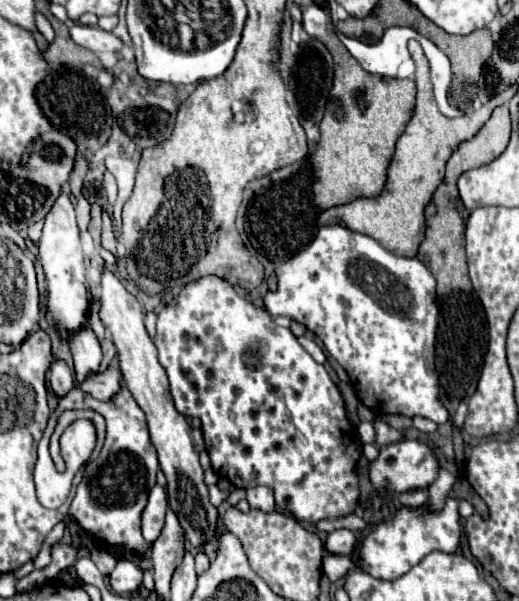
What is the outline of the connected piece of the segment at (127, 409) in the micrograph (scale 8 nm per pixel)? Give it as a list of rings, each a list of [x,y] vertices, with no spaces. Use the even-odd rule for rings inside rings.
[[[75,387],[69,395],[59,399],[55,413],[51,413],[51,417],[49,417],[45,437],[41,439],[41,445],[39,445],[37,465],[49,465],[51,433],[57,425],[59,415],[73,407],[91,407],[93,411],[101,413],[107,423],[107,437],[105,437],[105,445],[101,449],[101,457],[95,459],[85,469],[83,481],[79,483],[75,499],[71,503],[71,517],[79,523],[81,529],[85,529],[89,535],[105,541],[107,545],[135,551],[141,555],[149,549],[147,541],[141,535],[141,513],[147,505],[149,491],[153,489],[155,475],[159,471],[159,461],[157,461],[153,443],[149,439],[145,415],[127,389],[121,389],[121,393],[117,393],[117,397],[113,397],[113,401],[97,401],[89,393]]]

